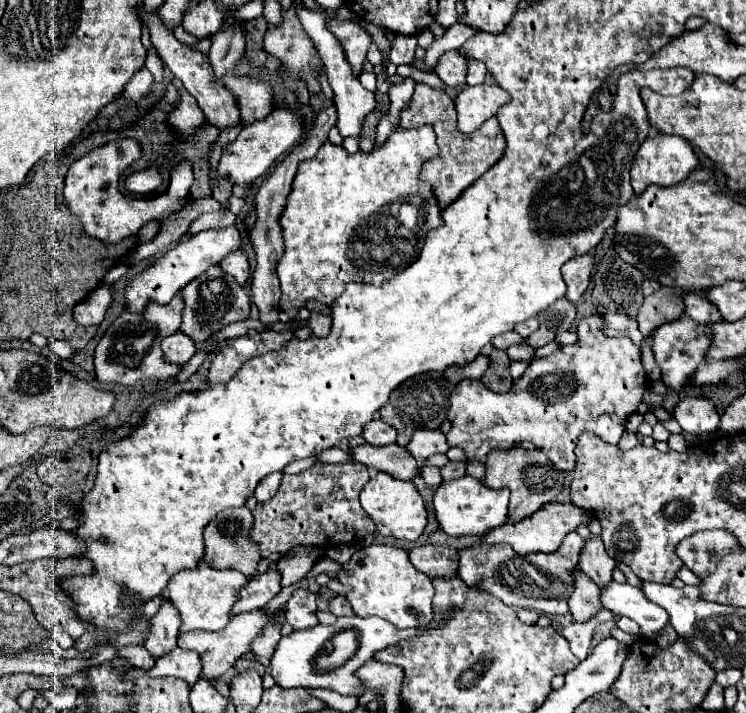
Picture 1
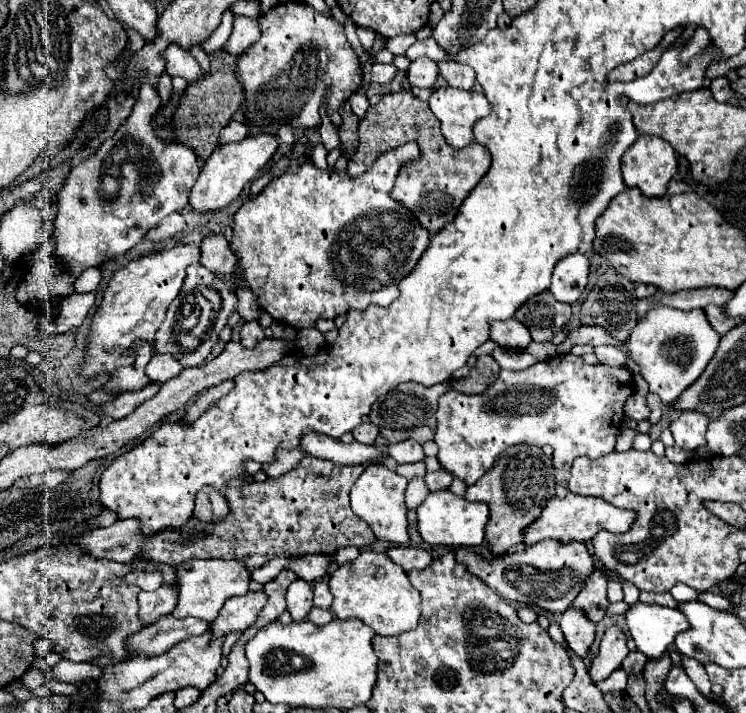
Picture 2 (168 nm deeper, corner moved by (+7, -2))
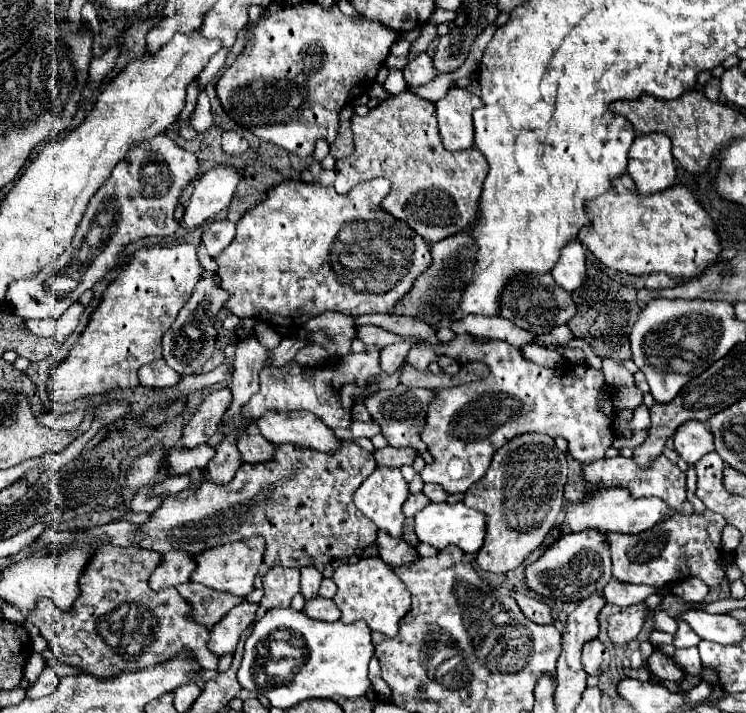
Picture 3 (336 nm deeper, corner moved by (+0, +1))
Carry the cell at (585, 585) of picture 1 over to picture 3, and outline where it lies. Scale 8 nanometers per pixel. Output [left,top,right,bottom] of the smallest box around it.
[583,641,609,675]

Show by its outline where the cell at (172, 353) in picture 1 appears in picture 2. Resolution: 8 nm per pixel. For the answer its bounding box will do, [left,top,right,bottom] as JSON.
[146,354,182,384]

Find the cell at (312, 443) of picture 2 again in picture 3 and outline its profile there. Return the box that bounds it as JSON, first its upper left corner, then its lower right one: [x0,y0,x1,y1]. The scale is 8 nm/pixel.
[257,413,341,453]

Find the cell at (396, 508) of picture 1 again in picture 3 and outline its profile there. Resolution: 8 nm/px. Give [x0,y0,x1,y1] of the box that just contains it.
[353,465,409,537]

